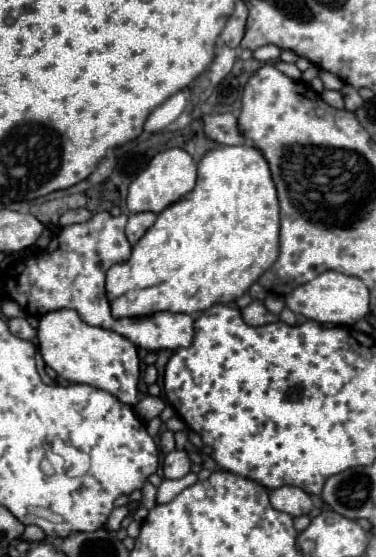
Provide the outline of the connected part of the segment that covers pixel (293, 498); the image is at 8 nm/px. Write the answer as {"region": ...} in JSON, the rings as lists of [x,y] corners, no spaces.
{"region":[[[290,485],[272,489],[270,491],[270,503],[276,511],[288,513],[292,517],[308,515],[314,509],[310,495],[306,491],[302,491],[300,487],[290,487]]]}

